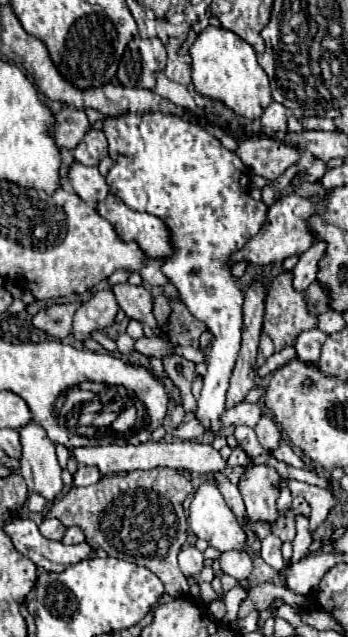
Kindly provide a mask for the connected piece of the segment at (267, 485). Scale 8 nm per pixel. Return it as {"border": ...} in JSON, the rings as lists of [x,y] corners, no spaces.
{"border":[[[255,465],[247,469],[245,479],[239,483],[239,491],[251,519],[263,519],[269,523],[277,519],[275,501],[279,497],[279,489],[275,485],[279,479],[279,473],[265,465]]]}

